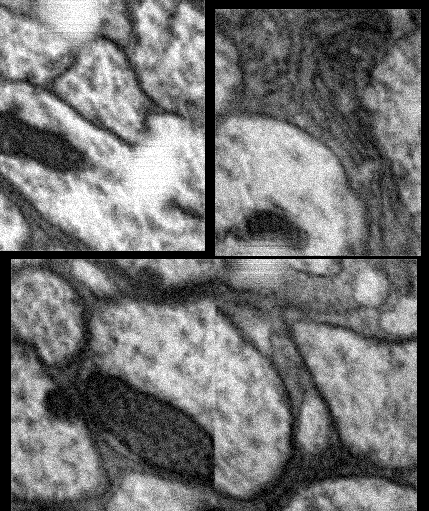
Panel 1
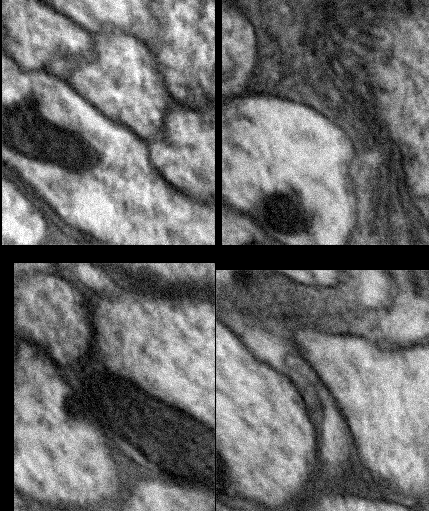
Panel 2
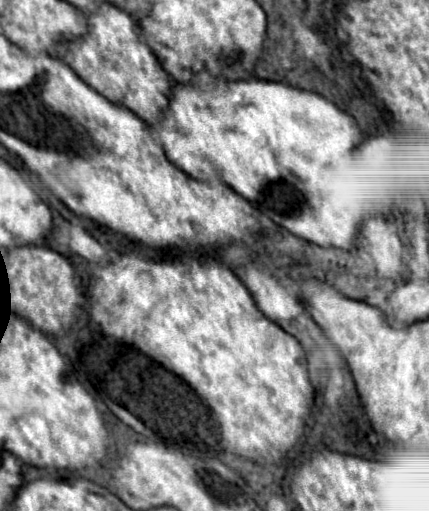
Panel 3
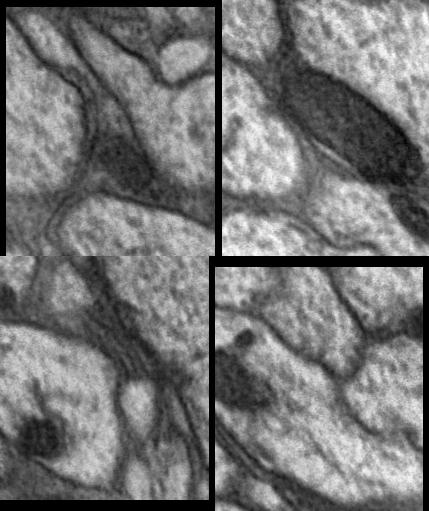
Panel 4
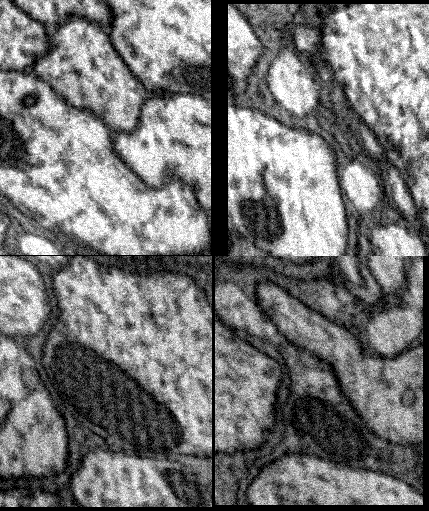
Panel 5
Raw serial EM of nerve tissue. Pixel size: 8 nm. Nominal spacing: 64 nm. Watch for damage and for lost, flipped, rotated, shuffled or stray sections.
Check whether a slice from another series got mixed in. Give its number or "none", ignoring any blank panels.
none

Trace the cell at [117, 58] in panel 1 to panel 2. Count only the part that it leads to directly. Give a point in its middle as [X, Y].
[122, 83]

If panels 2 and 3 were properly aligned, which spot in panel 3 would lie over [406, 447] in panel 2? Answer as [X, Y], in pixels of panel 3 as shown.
[415, 410]

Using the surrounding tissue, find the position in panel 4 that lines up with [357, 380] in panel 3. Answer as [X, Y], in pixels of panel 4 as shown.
[134, 130]

